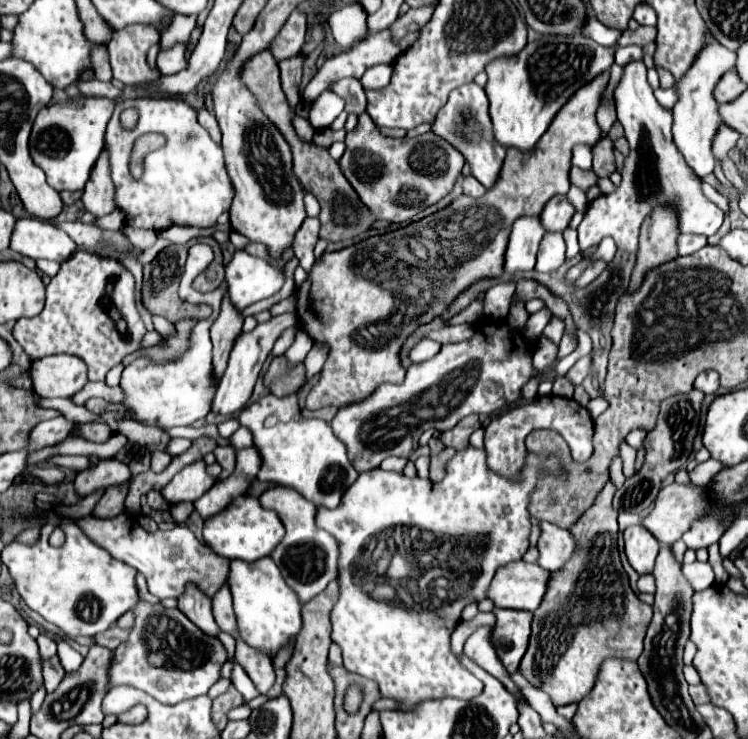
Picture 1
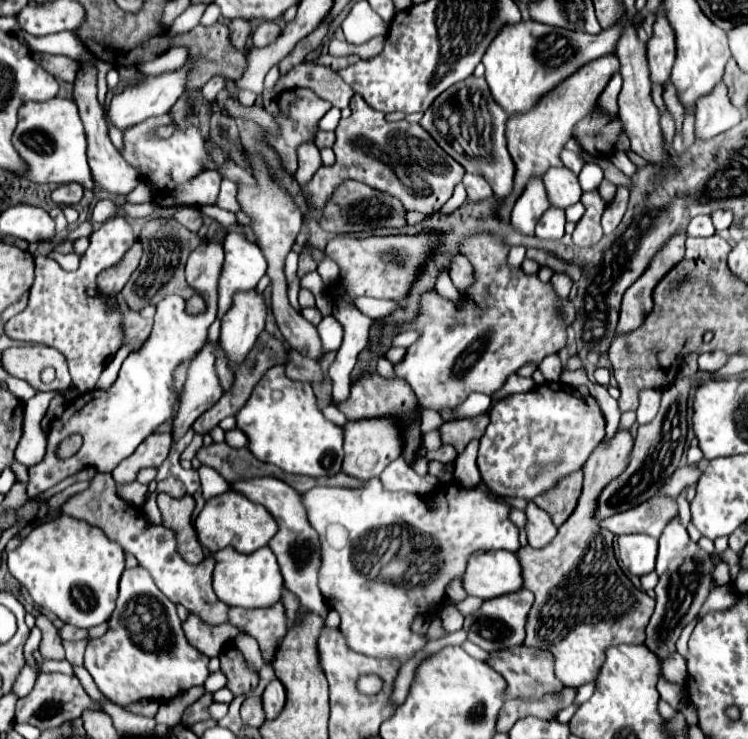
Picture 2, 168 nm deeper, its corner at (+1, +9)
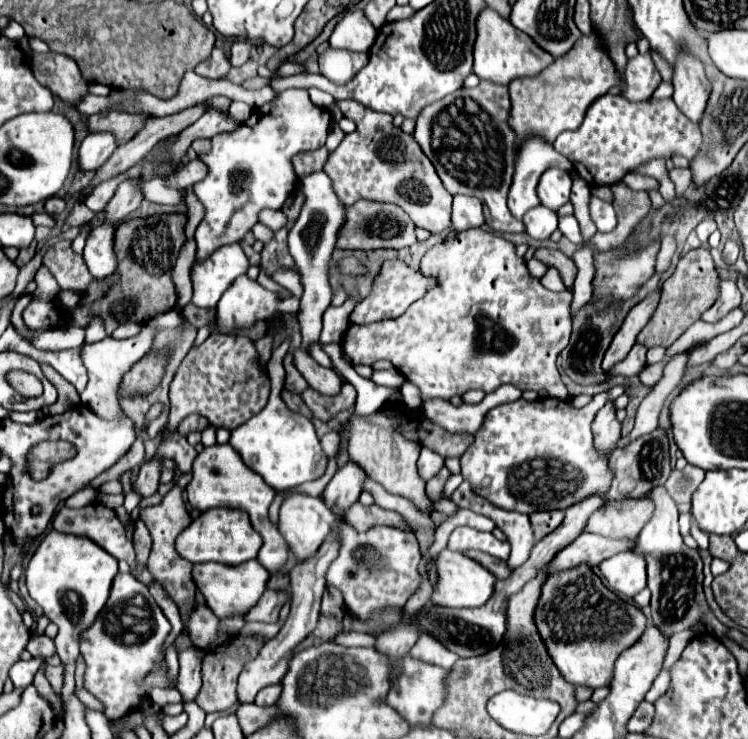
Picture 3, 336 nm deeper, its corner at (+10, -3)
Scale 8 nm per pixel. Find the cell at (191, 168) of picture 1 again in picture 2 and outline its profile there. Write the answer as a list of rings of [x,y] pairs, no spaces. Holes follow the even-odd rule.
[[[162,114],[162,116],[148,118],[142,124],[136,124],[124,132],[122,156],[140,172],[142,178],[146,178],[156,188],[156,194],[170,194],[178,184],[192,180],[204,170],[202,168],[202,160],[206,158],[204,138],[192,124],[178,128],[168,140],[162,140],[156,136],[158,126],[166,126],[172,122],[174,122],[172,116]]]

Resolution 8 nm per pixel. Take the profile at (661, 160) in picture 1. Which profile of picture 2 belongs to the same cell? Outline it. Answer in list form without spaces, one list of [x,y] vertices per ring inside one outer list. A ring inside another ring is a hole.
[[[718,210],[718,212],[712,214],[712,220],[714,220],[714,226],[716,226],[716,232],[726,230],[726,228],[730,227],[730,222],[732,222],[732,212]]]

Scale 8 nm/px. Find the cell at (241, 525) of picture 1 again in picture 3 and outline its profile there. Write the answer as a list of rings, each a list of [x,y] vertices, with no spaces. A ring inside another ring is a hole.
[[[211,508],[205,510],[199,518],[195,518],[179,536],[177,536],[177,552],[185,560],[199,562],[221,562],[229,566],[243,564],[247,560],[257,558],[263,540],[261,534],[253,530],[247,512],[231,510],[231,508]]]

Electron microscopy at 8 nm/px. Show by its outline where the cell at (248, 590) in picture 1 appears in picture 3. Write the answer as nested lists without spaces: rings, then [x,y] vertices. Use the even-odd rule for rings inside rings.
[[[249,560],[249,562],[239,564],[239,566],[225,566],[225,564],[217,564],[217,562],[205,562],[205,564],[195,564],[193,566],[193,580],[195,580],[197,588],[203,592],[205,602],[209,604],[209,608],[219,618],[229,618],[229,616],[247,614],[251,608],[257,606],[257,602],[261,600],[261,596],[267,588],[269,572],[261,566],[259,560]]]

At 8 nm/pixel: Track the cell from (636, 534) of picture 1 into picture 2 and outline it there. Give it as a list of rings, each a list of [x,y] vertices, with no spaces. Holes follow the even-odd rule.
[[[642,534],[620,536],[618,559],[622,568],[634,576],[644,576],[654,570],[658,540]]]

